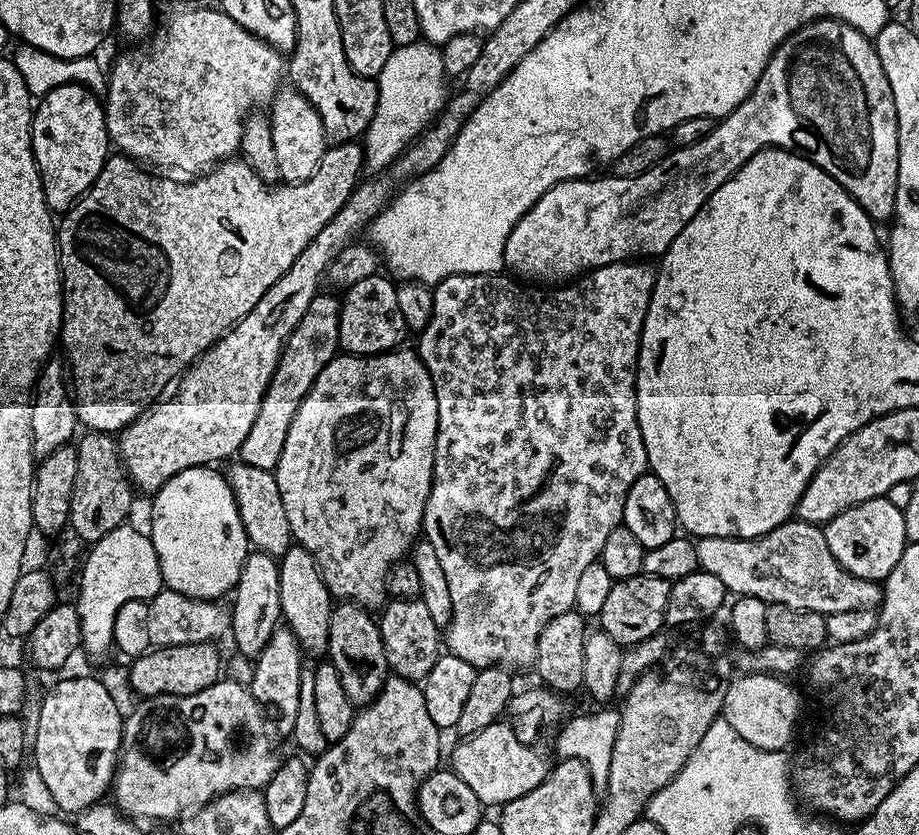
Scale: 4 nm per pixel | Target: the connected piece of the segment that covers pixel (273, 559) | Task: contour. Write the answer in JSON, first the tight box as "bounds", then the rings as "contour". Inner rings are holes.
{"bounds":[230,550,282,658],"contour":[[[259,550],[249,551],[246,562],[242,566],[242,574],[238,574],[238,582],[231,593],[232,626],[230,640],[236,643],[236,648],[242,655],[249,656],[249,658],[260,656],[262,650],[266,650],[266,646],[277,628],[281,627],[282,597],[278,586],[279,569],[280,561],[273,553]]]}

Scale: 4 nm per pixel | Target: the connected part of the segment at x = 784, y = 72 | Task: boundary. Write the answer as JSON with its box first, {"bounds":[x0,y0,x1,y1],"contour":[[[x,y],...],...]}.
{"bounds":[504,20,898,286],"contour":[[[815,20],[812,24],[798,29],[780,43],[778,50],[770,58],[766,70],[760,76],[760,81],[756,83],[756,89],[729,116],[723,117],[713,127],[712,133],[706,138],[702,138],[702,142],[669,151],[668,156],[662,162],[658,162],[658,166],[654,166],[654,170],[646,170],[646,174],[638,174],[634,178],[604,174],[605,176],[601,175],[599,178],[563,180],[562,183],[546,190],[546,194],[542,194],[542,198],[538,198],[538,202],[534,202],[532,209],[516,223],[514,230],[510,230],[510,234],[506,238],[504,268],[513,277],[524,282],[539,282],[544,286],[560,286],[565,282],[575,281],[594,268],[632,262],[637,258],[652,258],[648,256],[663,257],[674,242],[674,238],[678,238],[678,234],[694,218],[696,211],[708,201],[710,194],[714,194],[714,190],[718,190],[718,186],[726,183],[747,160],[754,158],[754,154],[758,154],[763,148],[784,148],[787,152],[796,152],[799,156],[804,156],[822,170],[826,170],[826,174],[835,178],[863,206],[873,221],[891,221],[896,210],[896,191],[898,190],[898,122],[896,121],[894,94],[890,90],[890,82],[886,82],[886,70],[882,70],[882,62],[878,62],[875,43],[858,30],[854,30],[854,26],[843,24],[841,20]]]}

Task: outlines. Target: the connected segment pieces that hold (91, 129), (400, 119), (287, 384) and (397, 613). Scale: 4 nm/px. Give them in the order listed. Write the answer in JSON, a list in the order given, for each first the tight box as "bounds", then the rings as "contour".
[{"bounds":[32,83,110,214],"contour":[[[75,83],[46,93],[32,118],[32,153],[49,209],[56,214],[67,212],[92,187],[110,155],[101,97]]]},{"bounds":[362,42,446,170],"contour":[[[417,42],[412,45],[393,47],[386,64],[378,77],[380,89],[378,90],[378,106],[370,126],[362,137],[364,159],[369,169],[383,170],[444,111],[446,95],[444,96],[444,83],[446,77],[443,72],[443,54],[437,45],[427,42]]]},{"bounds":[238,329,338,472],"contour":[[[298,329],[292,331],[290,338],[284,343],[284,353],[280,355],[280,361],[274,370],[274,378],[262,398],[262,406],[258,406],[258,418],[254,418],[254,426],[250,426],[250,434],[246,434],[246,442],[242,442],[242,446],[240,447],[238,456],[241,461],[268,472],[275,469],[278,458],[286,446],[288,431],[294,422],[294,414],[298,410],[298,406],[306,398],[310,386],[314,386],[318,374],[322,374],[324,367],[337,354],[338,350],[310,350],[310,334],[298,334]]]},{"bounds":[378,599,442,682],"contour":[[[389,599],[379,613],[378,623],[389,669],[403,680],[423,682],[442,654],[442,630],[434,622],[430,610],[426,610],[424,601]]]}]

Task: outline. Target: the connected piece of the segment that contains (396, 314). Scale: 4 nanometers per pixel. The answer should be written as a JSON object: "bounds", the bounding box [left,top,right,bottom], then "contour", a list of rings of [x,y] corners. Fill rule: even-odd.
{"bounds":[340,274,408,356],"contour":[[[377,274],[353,282],[349,288],[340,307],[340,348],[347,355],[358,356],[374,356],[397,349],[408,328],[408,322],[398,305],[397,285],[387,275]]]}

